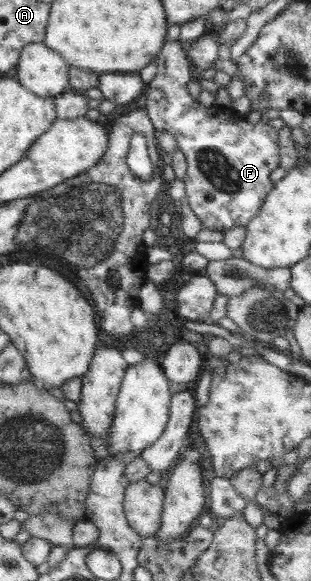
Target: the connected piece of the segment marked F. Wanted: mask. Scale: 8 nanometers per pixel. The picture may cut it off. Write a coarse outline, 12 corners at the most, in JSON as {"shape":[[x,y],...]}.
{"shape":[[167,40],[145,88],[204,228],[246,227],[279,168],[277,130],[189,94]]}

